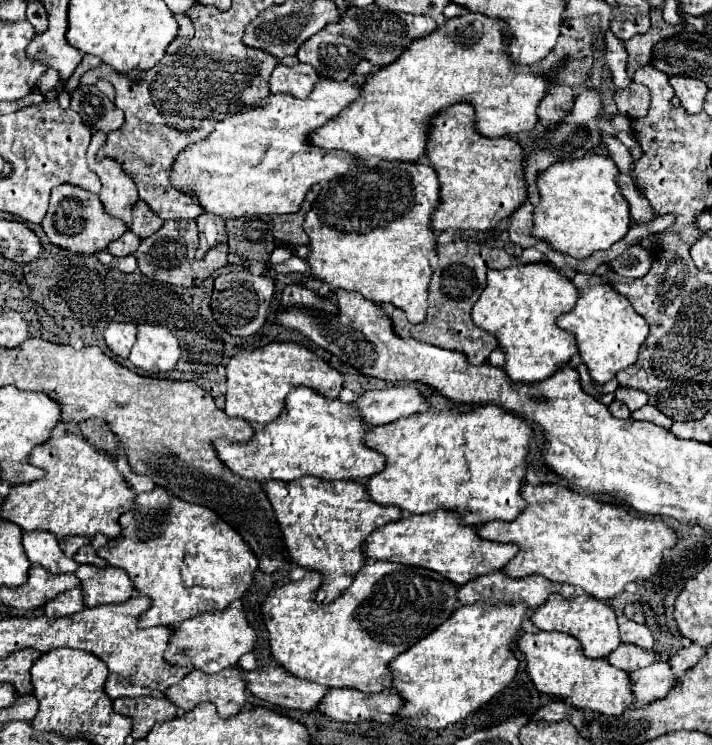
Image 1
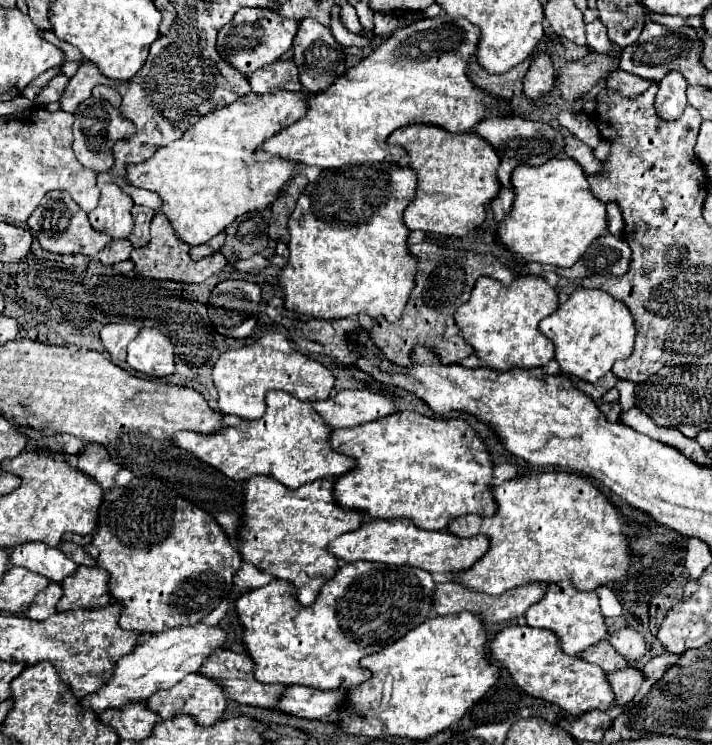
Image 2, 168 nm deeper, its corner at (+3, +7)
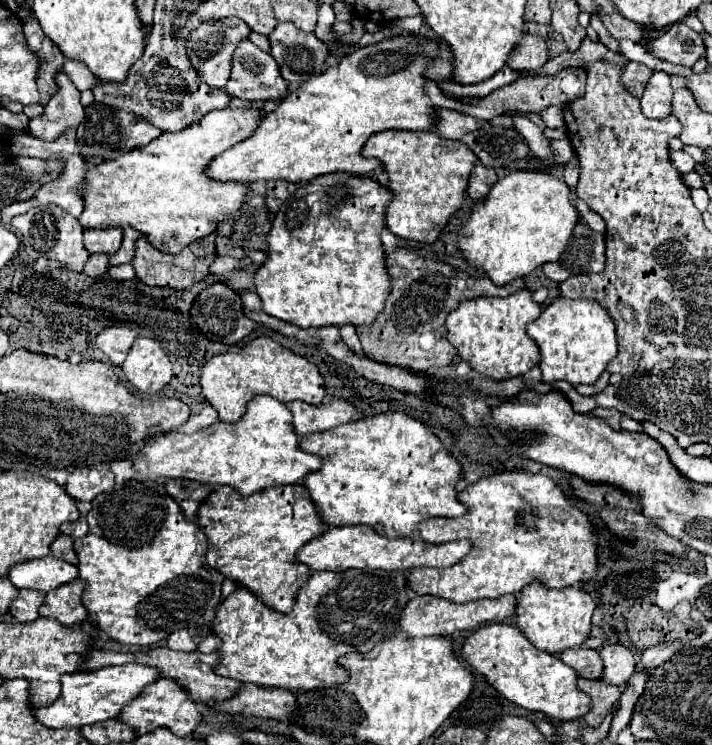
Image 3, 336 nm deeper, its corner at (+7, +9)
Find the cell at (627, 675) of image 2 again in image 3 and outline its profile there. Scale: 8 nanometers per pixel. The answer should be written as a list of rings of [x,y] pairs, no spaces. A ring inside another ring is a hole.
[[[579,679],[581,691],[591,695],[593,707],[585,715],[585,725],[589,727],[599,727],[609,711],[619,703],[619,697],[623,693],[621,687],[609,687],[607,683],[601,683],[601,679]]]

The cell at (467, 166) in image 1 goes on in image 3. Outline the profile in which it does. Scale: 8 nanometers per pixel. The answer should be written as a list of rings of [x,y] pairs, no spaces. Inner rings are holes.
[[[383,131],[369,137],[363,155],[381,159],[389,173],[393,201],[385,215],[387,229],[419,243],[437,241],[447,221],[463,207],[469,173],[477,163],[477,155],[465,143],[441,139],[435,131]]]

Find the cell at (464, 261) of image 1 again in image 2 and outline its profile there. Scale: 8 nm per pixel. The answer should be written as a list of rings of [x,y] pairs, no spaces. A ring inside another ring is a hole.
[[[429,241],[411,245],[409,253],[413,253],[417,259],[417,273],[415,273],[415,287],[411,291],[407,307],[403,309],[401,319],[395,323],[377,319],[373,323],[373,329],[369,331],[371,341],[377,345],[379,351],[383,351],[383,355],[389,361],[395,361],[397,365],[405,365],[405,367],[411,365],[411,353],[417,345],[433,349],[439,361],[445,365],[453,365],[459,359],[473,355],[473,349],[465,345],[459,329],[455,327],[453,313],[457,311],[459,301],[469,299],[473,285],[481,275],[505,275],[505,285],[511,285],[515,279],[515,271],[503,265],[493,255],[451,251],[451,249],[437,247]]]

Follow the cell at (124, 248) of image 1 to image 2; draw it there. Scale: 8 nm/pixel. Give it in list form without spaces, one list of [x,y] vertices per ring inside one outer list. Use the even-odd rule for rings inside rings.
[[[111,241],[99,255],[97,259],[103,263],[103,265],[115,265],[119,261],[125,261],[129,259],[129,253],[133,251],[133,247],[127,243],[127,241]]]

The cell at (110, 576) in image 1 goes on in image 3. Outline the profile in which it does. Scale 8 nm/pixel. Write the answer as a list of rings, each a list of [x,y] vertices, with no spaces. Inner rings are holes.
[[[73,579],[73,583],[65,583],[57,587],[57,591],[49,591],[45,603],[39,607],[41,617],[53,617],[59,623],[73,627],[87,619],[85,605],[81,603],[81,595],[85,589],[83,579]]]

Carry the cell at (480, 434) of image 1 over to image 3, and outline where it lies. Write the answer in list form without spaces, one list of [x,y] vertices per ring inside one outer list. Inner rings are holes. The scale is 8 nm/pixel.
[[[383,413],[363,417],[333,427],[329,431],[303,435],[299,447],[307,453],[323,457],[321,469],[307,475],[303,485],[309,489],[321,519],[329,525],[371,525],[379,535],[395,539],[415,535],[419,523],[425,519],[459,517],[469,513],[467,507],[457,499],[461,465],[425,423],[405,413]]]

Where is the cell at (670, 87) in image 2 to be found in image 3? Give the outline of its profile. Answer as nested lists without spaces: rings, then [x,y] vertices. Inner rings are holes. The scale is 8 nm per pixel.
[[[655,71],[649,79],[645,93],[641,97],[643,115],[649,119],[663,119],[671,115],[673,109],[673,87],[671,77],[665,71]]]

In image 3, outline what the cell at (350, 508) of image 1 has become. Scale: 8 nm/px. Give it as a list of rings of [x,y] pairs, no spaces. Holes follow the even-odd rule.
[[[301,483],[287,487],[267,487],[265,491],[257,491],[249,497],[243,497],[229,485],[217,487],[199,509],[199,525],[209,539],[207,565],[221,571],[227,579],[231,577],[235,583],[247,587],[249,591],[259,595],[263,603],[281,613],[289,613],[293,609],[301,583],[307,583],[311,575],[309,567],[301,567],[301,563],[295,561],[297,547],[305,545],[317,535],[323,535],[329,529],[329,525],[317,515],[315,503],[309,499],[307,487]]]

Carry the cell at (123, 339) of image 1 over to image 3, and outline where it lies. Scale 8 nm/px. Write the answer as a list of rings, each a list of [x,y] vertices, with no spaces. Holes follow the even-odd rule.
[[[105,327],[99,335],[97,335],[97,347],[109,357],[109,361],[113,365],[121,365],[125,361],[125,355],[129,351],[129,347],[133,345],[135,339],[135,331],[131,331],[129,327]]]

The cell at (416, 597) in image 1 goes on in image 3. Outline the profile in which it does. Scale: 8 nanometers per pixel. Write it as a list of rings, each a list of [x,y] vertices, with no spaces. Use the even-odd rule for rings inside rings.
[[[317,571],[311,575],[309,583],[301,587],[297,603],[289,615],[273,611],[251,591],[237,587],[219,605],[213,619],[213,631],[223,641],[217,651],[221,655],[217,673],[259,687],[283,687],[291,691],[311,691],[341,685],[349,681],[349,671],[339,665],[339,657],[351,651],[369,653],[377,643],[397,633],[399,615],[409,599],[411,591],[403,571]]]

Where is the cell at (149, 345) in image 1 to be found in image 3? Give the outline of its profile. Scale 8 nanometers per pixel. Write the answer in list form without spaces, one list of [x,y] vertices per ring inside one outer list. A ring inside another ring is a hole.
[[[137,337],[121,365],[131,385],[145,393],[157,393],[171,381],[171,361],[155,339]]]

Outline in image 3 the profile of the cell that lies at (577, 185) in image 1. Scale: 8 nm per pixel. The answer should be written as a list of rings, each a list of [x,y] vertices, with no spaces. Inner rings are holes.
[[[513,169],[505,177],[501,177],[493,187],[485,201],[473,207],[471,219],[459,235],[467,239],[459,239],[459,249],[463,257],[473,265],[481,267],[495,285],[505,285],[517,277],[529,275],[535,265],[543,265],[547,261],[557,261],[565,245],[573,235],[573,227],[579,223],[579,211],[571,203],[571,189],[563,179],[557,179],[549,171],[529,171],[529,169]]]

